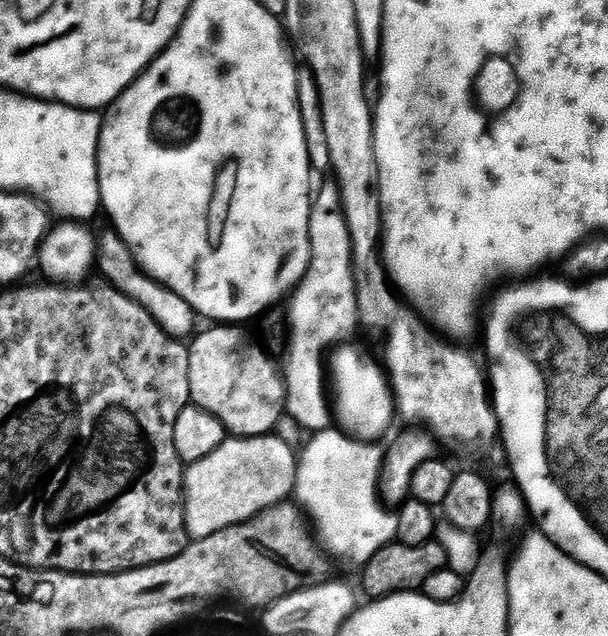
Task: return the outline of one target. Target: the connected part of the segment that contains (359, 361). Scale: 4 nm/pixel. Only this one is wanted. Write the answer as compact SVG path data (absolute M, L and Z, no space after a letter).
M337 347L331 353L330 396L334 401L335 423L353 440L380 442L391 430L392 419L398 416L393 389L392 392L388 389L389 377L388 380L384 377L383 370L370 357L363 356L356 348L344 347Z

